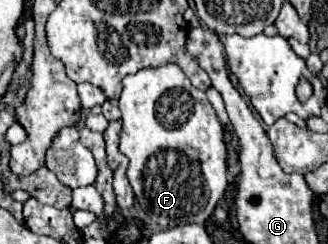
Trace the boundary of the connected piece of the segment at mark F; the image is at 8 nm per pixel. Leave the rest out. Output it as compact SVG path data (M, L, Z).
M177 64L143 68L137 74L123 78L119 110L123 120L119 150L129 158L127 178L141 208L161 228L173 228L193 222L203 224L213 214L215 206L225 196L225 190L229 186L223 128L217 120L217 114L213 112L213 106L209 104L209 100L205 100L205 94L191 84L191 80Z

